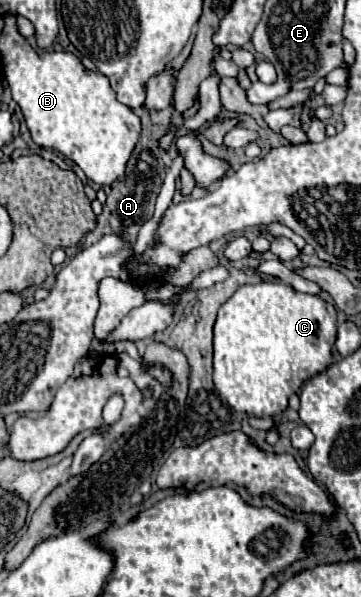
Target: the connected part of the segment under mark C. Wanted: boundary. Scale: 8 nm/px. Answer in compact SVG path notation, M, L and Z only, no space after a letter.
M260 282L260 284L240 286L232 294L232 298L226 304L220 306L218 320L216 320L216 326L214 326L214 374L212 374L214 386L216 386L218 394L238 412L246 412L246 414L258 416L258 418L280 414L288 408L290 394L296 394L306 380L310 380L312 376L324 372L332 364L332 346L334 346L334 342L336 342L336 308L332 304L326 304L320 296L294 292L292 286L286 286L286 284L280 284L280 282Z

